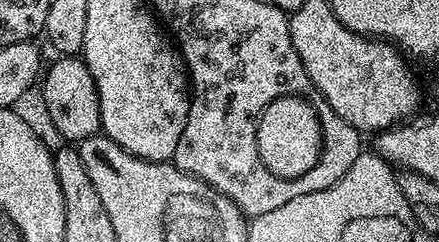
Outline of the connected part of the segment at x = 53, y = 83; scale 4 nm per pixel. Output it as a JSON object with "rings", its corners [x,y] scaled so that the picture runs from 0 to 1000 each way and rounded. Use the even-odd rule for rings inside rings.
{"rings":[[[132,231],[125,236],[125,256],[103,277],[100,289],[100,318],[93,326],[91,339],[91,372],[96,355],[96,421],[105,434],[105,471],[114,483],[114,504],[123,517],[123,537],[128,550],[141,566],[141,579],[148,579],[153,591],[159,595],[175,595],[189,587],[194,570],[205,570],[214,554],[226,550],[232,529],[232,500],[228,496],[228,397],[223,393],[223,368],[219,364],[219,331],[210,331],[210,298],[200,298],[200,281],[196,277],[196,260],[187,252],[185,236],[178,231]]]}

